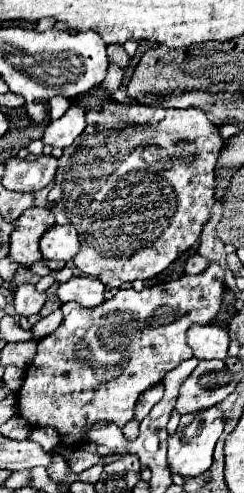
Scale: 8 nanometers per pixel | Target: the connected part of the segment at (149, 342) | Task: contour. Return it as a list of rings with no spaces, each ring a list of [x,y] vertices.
[[[210,263],[198,275],[184,275],[150,289],[120,289],[110,301],[104,301],[94,309],[64,303],[64,319],[60,327],[38,341],[36,357],[30,363],[24,383],[18,391],[18,414],[32,425],[56,427],[60,441],[72,447],[88,441],[88,423],[112,421],[118,427],[124,427],[126,421],[134,419],[134,405],[140,393],[160,383],[168,371],[192,357],[192,349],[186,345],[186,329],[194,323],[210,323],[216,317],[222,303],[222,289],[224,269],[218,263]]]

